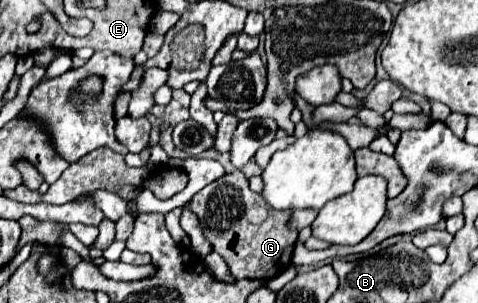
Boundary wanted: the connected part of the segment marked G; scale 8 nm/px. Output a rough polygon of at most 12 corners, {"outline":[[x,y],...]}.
{"outline":[[240,169],[188,209],[236,279],[292,263],[290,209],[274,211]]}

